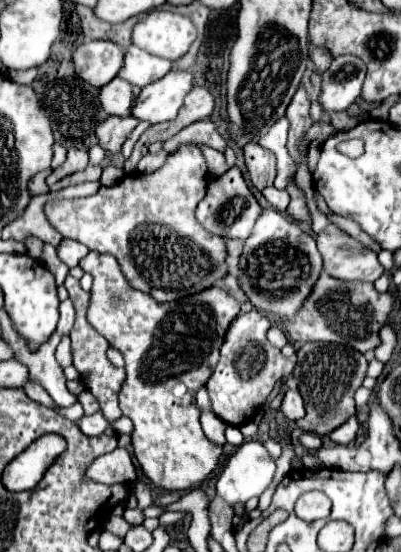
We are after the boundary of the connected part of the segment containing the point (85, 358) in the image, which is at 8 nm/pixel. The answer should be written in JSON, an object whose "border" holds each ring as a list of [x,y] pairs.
{"border":[[[66,276],[66,282],[64,282],[68,294],[70,294],[70,300],[76,308],[76,322],[70,330],[70,338],[72,338],[72,364],[76,366],[76,370],[82,374],[82,380],[84,380],[84,386],[86,390],[90,390],[94,394],[94,398],[100,402],[100,410],[104,414],[104,418],[108,418],[108,422],[116,422],[122,412],[118,408],[118,392],[120,392],[120,386],[126,378],[124,374],[124,368],[116,368],[110,364],[110,360],[106,358],[106,350],[108,350],[108,342],[102,334],[96,332],[96,328],[88,322],[86,318],[86,312],[88,312],[88,306],[90,306],[90,292],[82,290],[80,288],[80,282],[72,276]]]}

